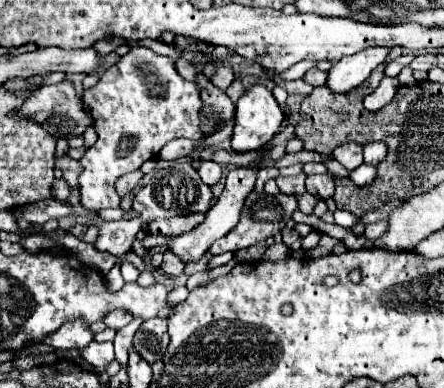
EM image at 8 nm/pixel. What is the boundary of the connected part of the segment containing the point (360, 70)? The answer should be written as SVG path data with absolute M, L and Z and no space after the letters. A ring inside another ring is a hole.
M374 47L374 49L366 49L356 55L350 55L350 57L342 57L330 69L326 85L334 93L348 93L350 89L362 85L370 77L370 73L380 63L386 61L388 55L390 55L388 47Z

